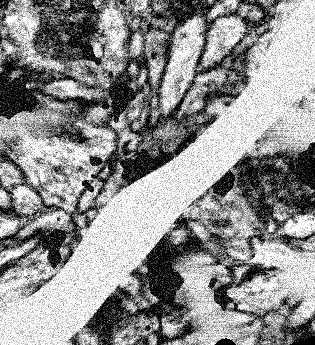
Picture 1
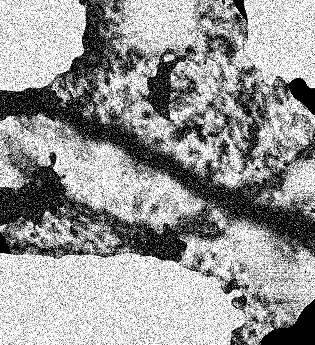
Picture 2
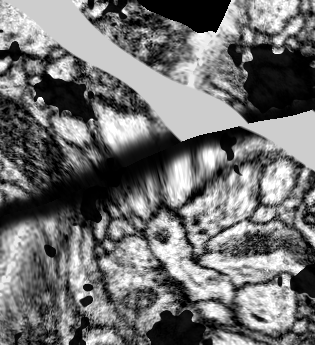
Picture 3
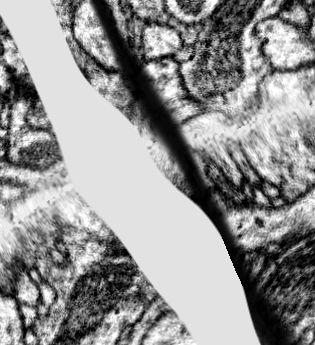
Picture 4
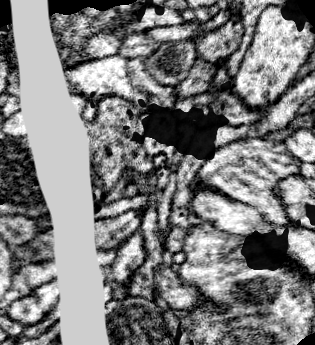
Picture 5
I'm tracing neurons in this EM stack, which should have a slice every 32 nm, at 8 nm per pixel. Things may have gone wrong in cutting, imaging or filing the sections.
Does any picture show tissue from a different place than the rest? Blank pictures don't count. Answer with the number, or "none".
2

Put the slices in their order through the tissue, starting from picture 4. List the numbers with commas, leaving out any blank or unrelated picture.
4, 3, 5, 1

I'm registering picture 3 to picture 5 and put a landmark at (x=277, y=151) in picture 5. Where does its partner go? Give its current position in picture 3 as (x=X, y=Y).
(x=248, y=190)

